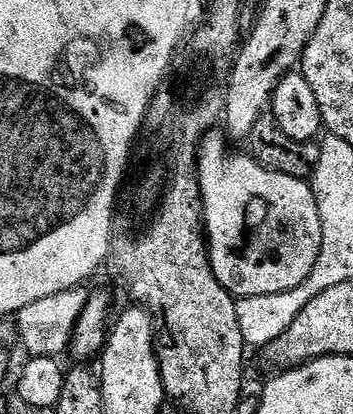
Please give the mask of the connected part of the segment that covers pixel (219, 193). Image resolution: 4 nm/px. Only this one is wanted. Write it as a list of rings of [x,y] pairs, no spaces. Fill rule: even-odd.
[[[250,154],[222,159],[211,155],[197,167],[199,188],[203,190],[203,221],[211,253],[211,268],[226,291],[236,297],[280,295],[297,289],[313,273],[323,248],[323,226],[314,194],[305,191],[302,179],[294,179],[263,167]]]

